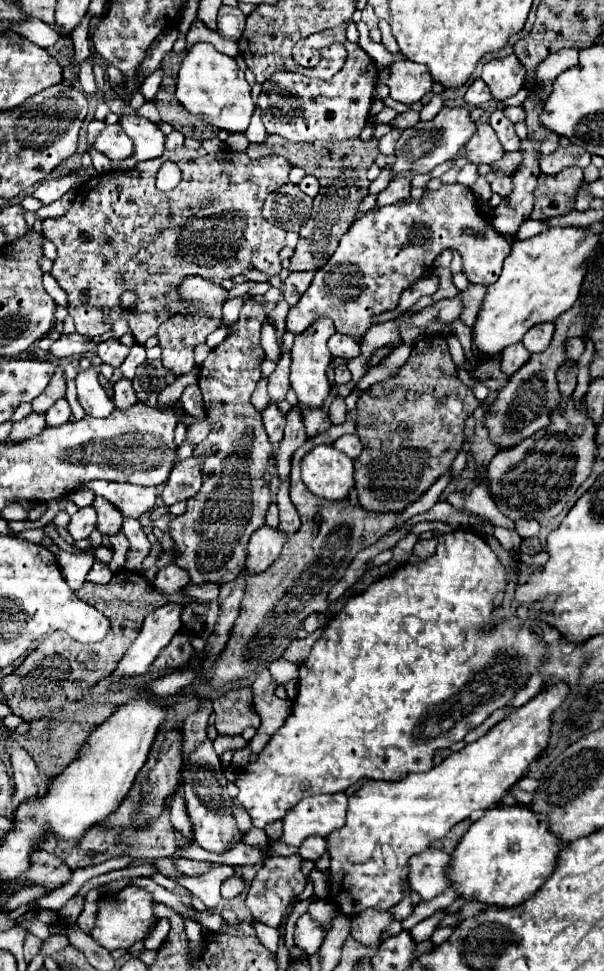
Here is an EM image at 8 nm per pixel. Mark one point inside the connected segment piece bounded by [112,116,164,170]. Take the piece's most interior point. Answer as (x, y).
(148, 141)

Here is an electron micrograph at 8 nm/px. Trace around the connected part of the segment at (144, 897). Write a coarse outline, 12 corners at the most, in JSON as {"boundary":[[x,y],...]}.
{"boundary":[[140,886],[100,896],[90,936],[106,950],[144,940],[158,918]]}

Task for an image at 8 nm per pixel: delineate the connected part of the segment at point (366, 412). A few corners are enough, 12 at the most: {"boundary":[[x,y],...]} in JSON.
{"boundary":[[440,334],[356,404],[358,502],[402,512],[480,406]]}

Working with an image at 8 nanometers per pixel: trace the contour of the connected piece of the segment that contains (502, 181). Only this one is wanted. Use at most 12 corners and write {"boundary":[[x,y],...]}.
{"boundary":[[510,176],[496,178],[492,182],[492,192],[506,196],[512,190]]}

